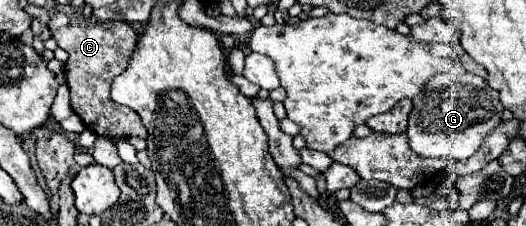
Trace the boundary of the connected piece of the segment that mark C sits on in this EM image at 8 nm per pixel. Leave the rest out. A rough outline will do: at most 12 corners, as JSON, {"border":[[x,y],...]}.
{"border":[[126,22],[62,26],[72,110],[106,138],[148,138],[110,98],[136,32]]}

